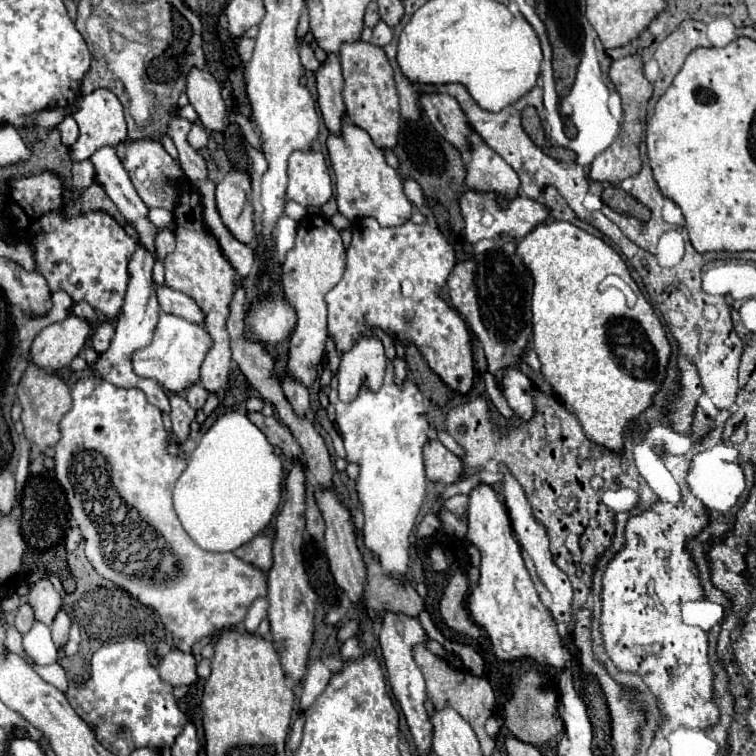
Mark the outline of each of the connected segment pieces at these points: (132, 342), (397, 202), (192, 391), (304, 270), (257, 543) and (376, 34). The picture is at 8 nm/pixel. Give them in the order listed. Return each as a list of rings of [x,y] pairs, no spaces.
[[[137,246],[135,254],[131,256],[131,262],[129,262],[129,288],[127,288],[127,296],[125,296],[125,306],[123,306],[123,312],[117,320],[117,328],[115,328],[115,336],[111,340],[111,346],[99,354],[99,360],[95,362],[95,368],[97,372],[101,374],[103,380],[115,384],[115,386],[123,386],[123,388],[139,388],[145,392],[147,396],[147,402],[157,406],[159,410],[167,412],[171,410],[169,406],[169,398],[167,394],[163,392],[163,388],[155,382],[155,380],[149,380],[149,378],[141,378],[133,372],[133,366],[131,366],[131,358],[137,350],[149,346],[149,342],[153,340],[153,330],[157,328],[157,318],[159,318],[159,312],[161,308],[157,306],[157,294],[153,294],[153,256],[143,248],[143,246]]]
[[[343,124],[343,134],[329,136],[327,140],[331,164],[335,170],[335,192],[339,212],[347,220],[357,218],[377,218],[381,226],[401,226],[411,218],[413,204],[403,192],[403,180],[397,172],[385,162],[383,150],[375,148],[369,134],[353,124]]]
[[[193,384],[193,386],[187,390],[187,402],[189,402],[189,406],[195,408],[195,410],[203,408],[207,396],[209,396],[209,392],[207,392],[201,384]]]
[[[309,214],[299,222],[295,246],[287,252],[281,264],[281,284],[287,302],[297,310],[297,326],[291,334],[287,376],[297,378],[305,388],[317,380],[317,370],[327,342],[327,306],[323,296],[343,278],[345,246],[333,224],[321,214]]]
[[[257,534],[257,538],[253,538],[253,542],[247,542],[245,546],[237,548],[233,554],[261,570],[269,570],[269,566],[273,564],[273,558],[271,558],[271,546],[273,546],[273,540],[265,534]]]
[[[379,22],[379,24],[373,28],[373,38],[371,38],[371,42],[373,42],[375,46],[385,46],[385,44],[391,42],[391,38],[393,38],[393,30],[391,30],[385,22]]]

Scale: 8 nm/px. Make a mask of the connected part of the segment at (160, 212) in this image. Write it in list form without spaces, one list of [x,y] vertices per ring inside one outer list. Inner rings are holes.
[[[151,208],[151,210],[149,210],[149,220],[151,220],[157,228],[165,228],[165,226],[173,220],[173,212],[163,210],[163,208]]]

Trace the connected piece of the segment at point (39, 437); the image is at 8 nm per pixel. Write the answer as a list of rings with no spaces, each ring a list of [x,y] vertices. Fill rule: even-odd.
[[[29,364],[29,368],[25,370],[25,374],[19,382],[17,396],[19,396],[19,402],[23,406],[21,422],[25,426],[25,438],[31,444],[31,462],[33,462],[35,458],[43,456],[47,448],[53,448],[59,442],[59,438],[61,438],[59,422],[73,406],[71,404],[71,394],[69,394],[69,386],[61,378]]]

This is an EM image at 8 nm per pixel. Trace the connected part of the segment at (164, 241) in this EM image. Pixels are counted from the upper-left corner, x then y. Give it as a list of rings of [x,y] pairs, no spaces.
[[[159,230],[157,238],[155,238],[155,246],[157,246],[157,260],[163,260],[169,252],[175,250],[175,234],[171,230]]]

